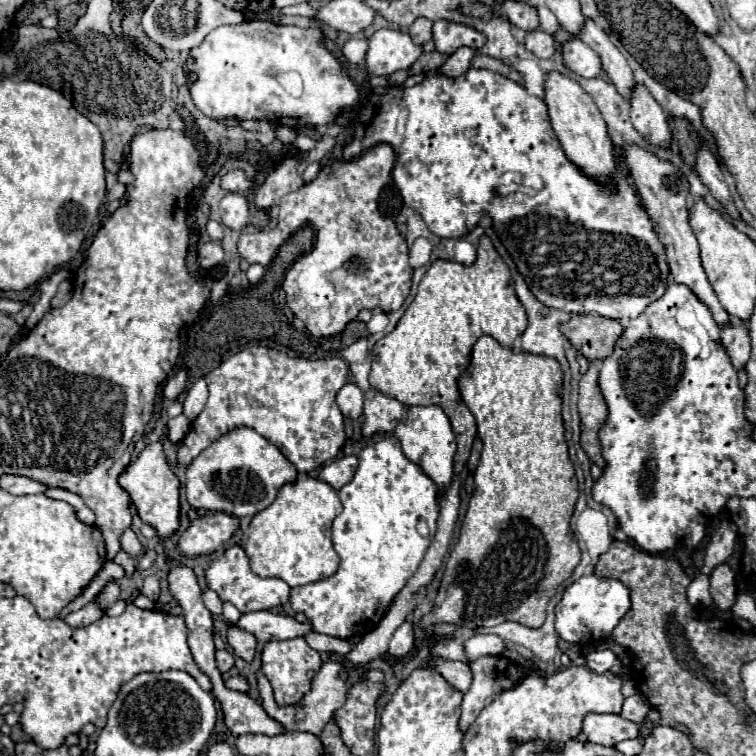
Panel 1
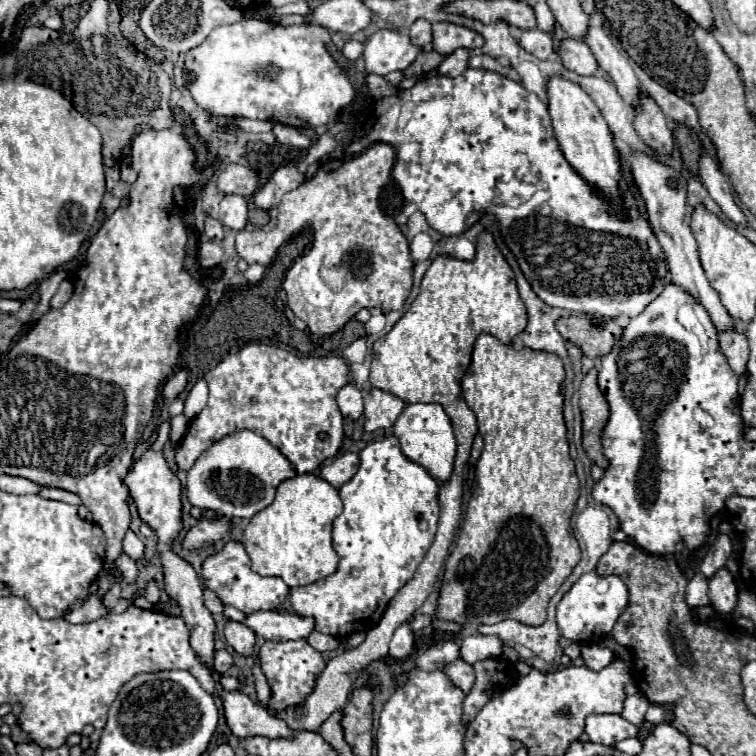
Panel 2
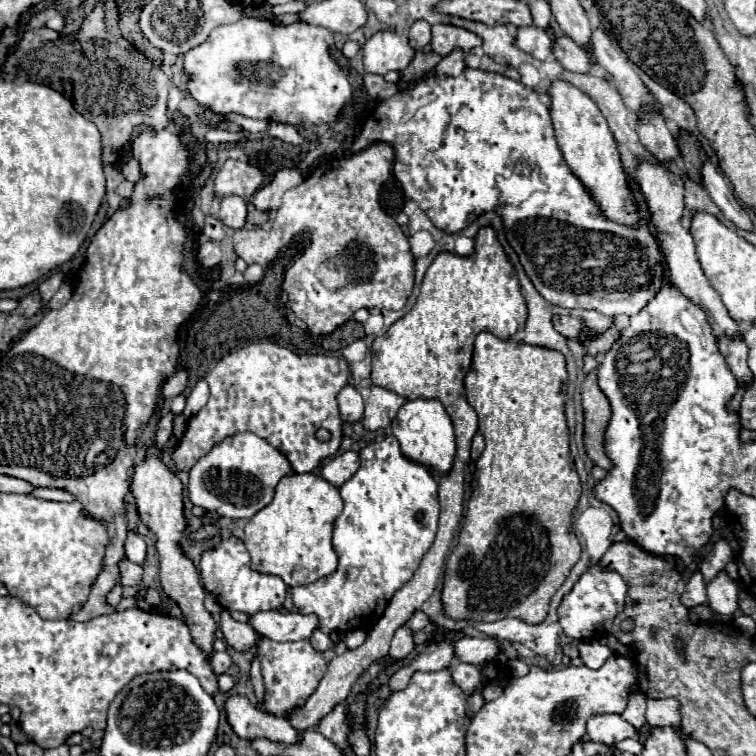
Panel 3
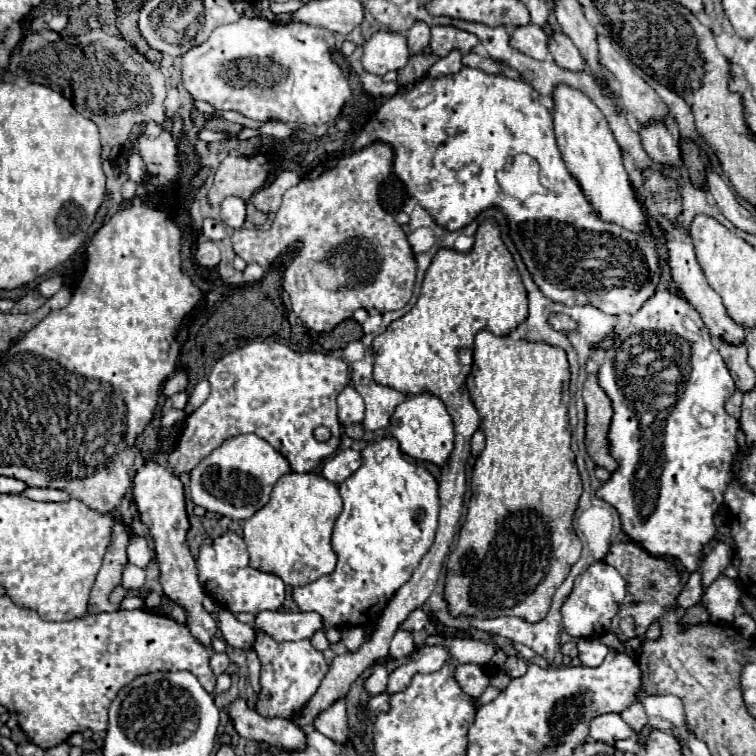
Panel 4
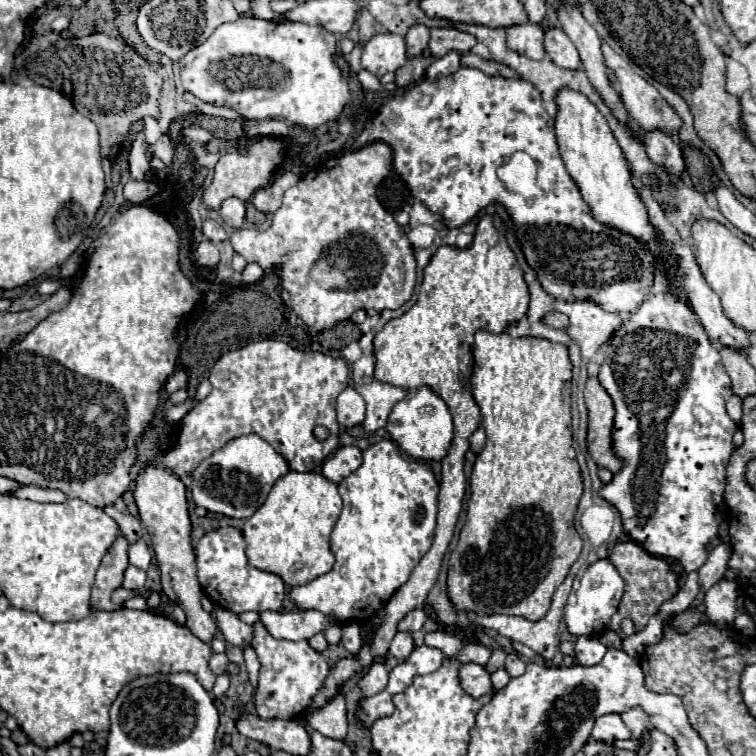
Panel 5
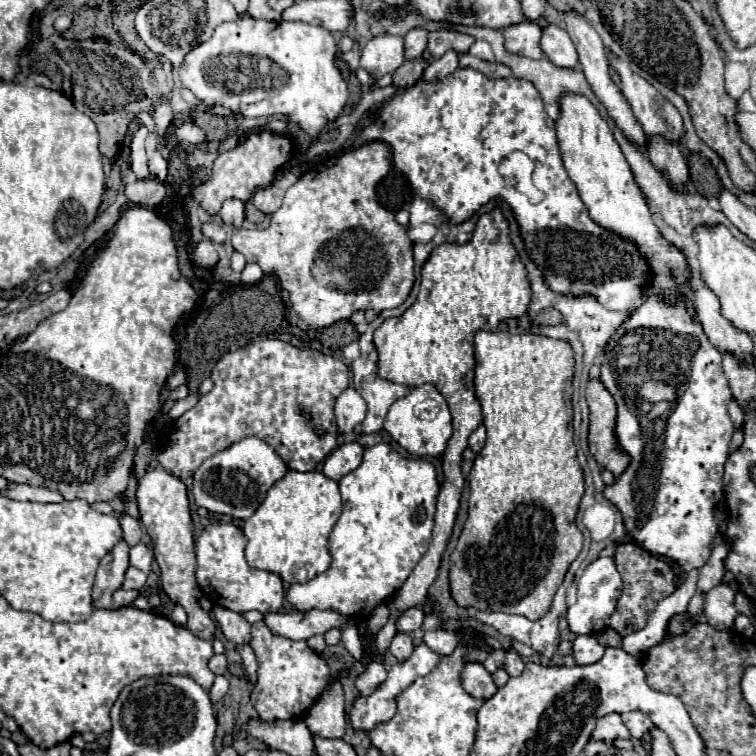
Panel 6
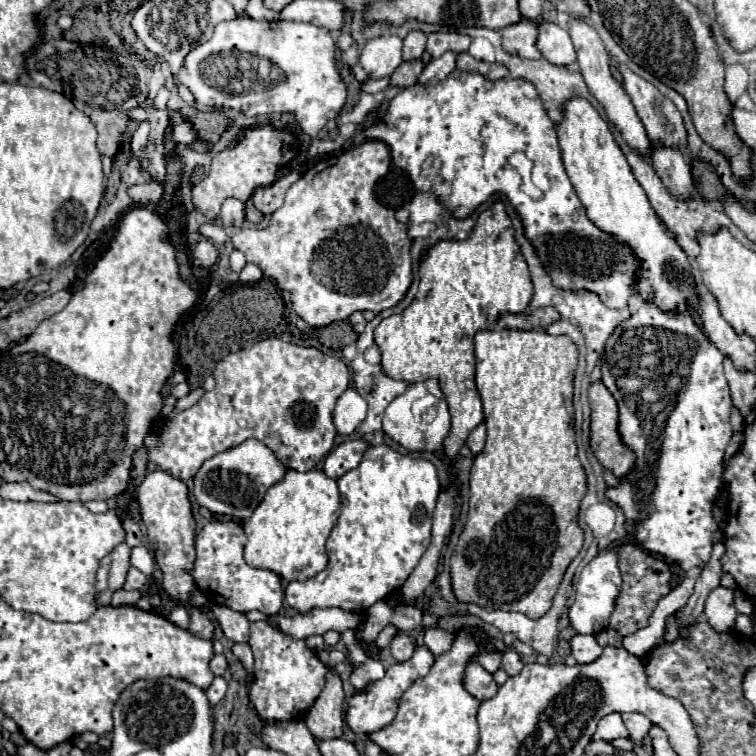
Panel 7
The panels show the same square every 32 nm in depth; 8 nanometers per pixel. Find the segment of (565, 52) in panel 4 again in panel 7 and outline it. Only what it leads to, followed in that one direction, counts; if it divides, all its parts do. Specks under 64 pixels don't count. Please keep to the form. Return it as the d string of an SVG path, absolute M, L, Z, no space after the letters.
M544 22L544 24L540 24L538 32L540 32L540 36L538 36L536 46L548 62L552 62L556 66L568 66L568 64L576 62L574 44L564 28Z

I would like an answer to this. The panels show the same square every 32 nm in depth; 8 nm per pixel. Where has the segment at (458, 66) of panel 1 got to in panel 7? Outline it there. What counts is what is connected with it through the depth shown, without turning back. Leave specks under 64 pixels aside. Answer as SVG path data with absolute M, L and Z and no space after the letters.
M446 52L440 58L436 58L430 64L426 64L426 68L422 70L418 82L420 84L436 84L436 82L444 80L454 70L456 70L456 54L454 52Z

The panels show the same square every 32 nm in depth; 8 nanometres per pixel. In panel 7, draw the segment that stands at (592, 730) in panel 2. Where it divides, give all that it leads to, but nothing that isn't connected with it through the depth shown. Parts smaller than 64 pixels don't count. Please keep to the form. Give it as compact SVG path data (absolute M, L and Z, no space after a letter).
M608 714L598 722L598 728L594 732L594 740L606 740L612 742L616 738L628 738L628 728L624 726L620 714Z

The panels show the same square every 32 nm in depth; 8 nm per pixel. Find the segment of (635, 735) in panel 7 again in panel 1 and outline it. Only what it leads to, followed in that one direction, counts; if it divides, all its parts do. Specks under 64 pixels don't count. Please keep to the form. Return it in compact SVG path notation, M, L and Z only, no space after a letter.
M634 694L634 696L630 696L630 698L624 700L624 706L622 706L622 712L620 712L620 714L622 714L624 718L640 724L640 722L646 718L648 712L650 712L648 702L646 702L640 694Z

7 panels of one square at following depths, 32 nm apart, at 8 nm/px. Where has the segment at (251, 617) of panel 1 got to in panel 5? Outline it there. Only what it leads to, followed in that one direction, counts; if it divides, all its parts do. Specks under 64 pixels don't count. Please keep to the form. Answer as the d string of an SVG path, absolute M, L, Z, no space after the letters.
M262 612L260 624L278 640L308 640L318 632L324 632L328 626L336 624L332 618L322 612Z

